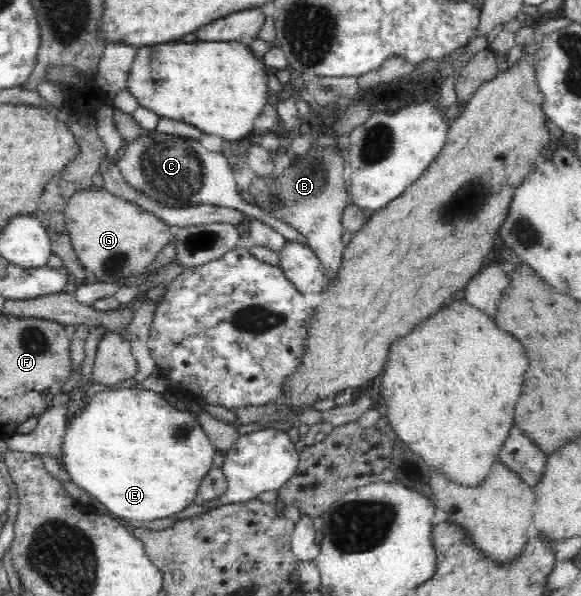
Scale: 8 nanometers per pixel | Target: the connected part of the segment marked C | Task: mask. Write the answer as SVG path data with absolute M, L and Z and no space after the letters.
M164 135L155 138L140 136L129 142L124 155L115 159L123 178L137 191L149 198L155 198L169 207L185 207L195 204L209 204L233 208L251 220L259 220L281 234L286 242L305 242L297 229L278 220L275 215L264 212L256 205L242 200L236 188L234 171L221 152L209 151L201 142L189 137Z

